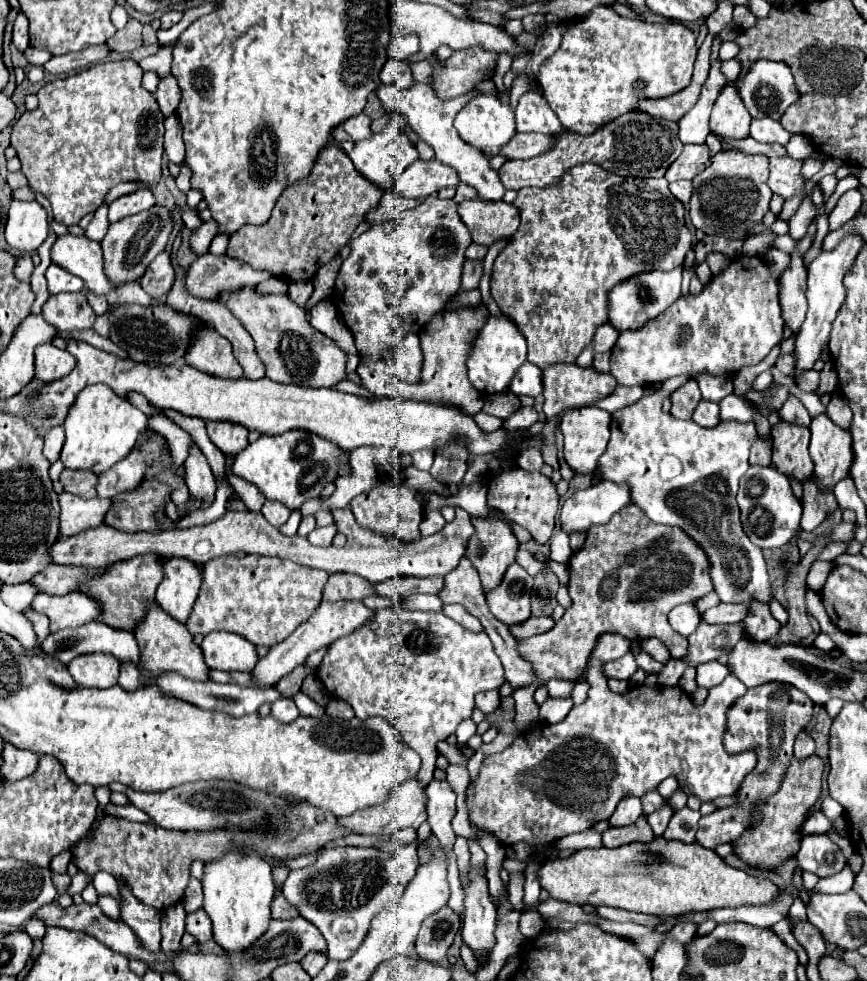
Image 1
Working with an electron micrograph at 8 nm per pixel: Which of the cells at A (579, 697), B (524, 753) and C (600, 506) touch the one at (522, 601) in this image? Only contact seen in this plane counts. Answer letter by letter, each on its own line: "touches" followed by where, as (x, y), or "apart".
A: apart
B: apart
C: apart

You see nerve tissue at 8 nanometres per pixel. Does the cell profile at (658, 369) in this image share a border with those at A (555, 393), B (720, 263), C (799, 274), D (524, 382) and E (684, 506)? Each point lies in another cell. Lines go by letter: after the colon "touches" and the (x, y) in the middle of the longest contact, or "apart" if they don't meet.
A: touches (614, 377)
B: touches (722, 270)
C: touches (779, 302)
D: apart
E: touches (675, 376)

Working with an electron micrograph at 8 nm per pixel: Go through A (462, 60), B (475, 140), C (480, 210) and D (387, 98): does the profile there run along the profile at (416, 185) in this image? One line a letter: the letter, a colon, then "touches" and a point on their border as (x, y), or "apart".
A: apart
B: apart
C: apart
D: touches (449, 166)

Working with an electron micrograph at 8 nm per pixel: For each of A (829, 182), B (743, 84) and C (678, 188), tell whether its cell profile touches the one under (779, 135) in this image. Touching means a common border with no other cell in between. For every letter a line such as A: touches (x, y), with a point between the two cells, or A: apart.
A: apart
B: touches (767, 116)
C: apart

